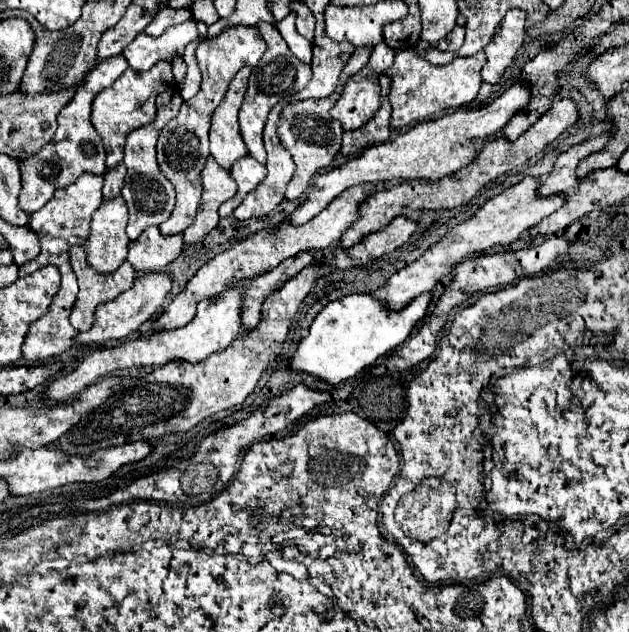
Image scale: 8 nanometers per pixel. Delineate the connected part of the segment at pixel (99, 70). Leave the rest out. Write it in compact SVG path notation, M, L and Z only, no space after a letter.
M118 55L118 57L110 57L104 63L100 63L88 75L88 79L84 79L84 85L76 91L74 99L66 107L62 107L62 111L58 113L58 131L56 131L52 143L48 143L40 153L36 153L20 163L22 191L18 197L18 205L22 211L32 213L32 211L42 209L48 203L48 199L54 195L56 189L68 187L82 173L94 173L94 175L106 173L106 151L104 151L100 135L94 131L94 127L90 123L90 107L92 107L94 97L100 91L112 87L112 83L116 81L116 73L112 69L128 69L126 59L122 55Z

